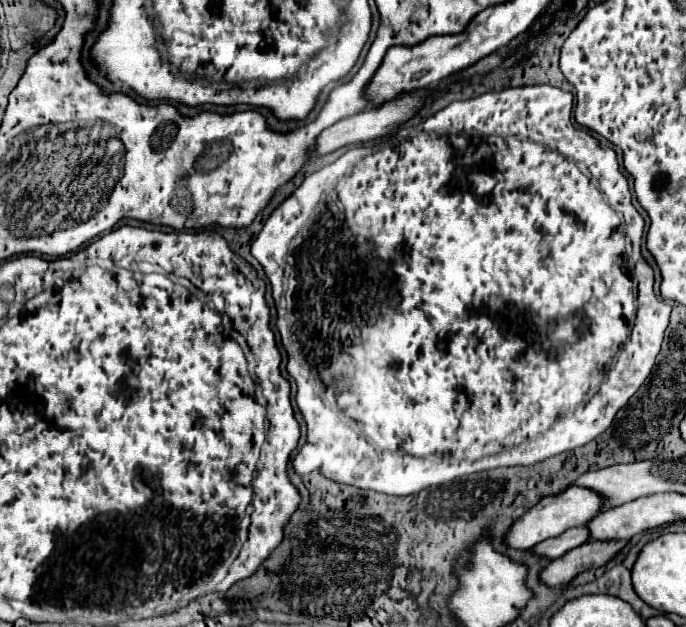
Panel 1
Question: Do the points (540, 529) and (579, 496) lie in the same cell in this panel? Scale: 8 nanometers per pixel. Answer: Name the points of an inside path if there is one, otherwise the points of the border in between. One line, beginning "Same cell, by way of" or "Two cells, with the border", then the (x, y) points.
Same cell, by way of (555, 507)

